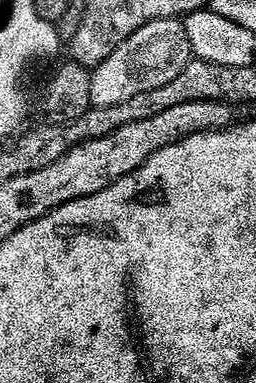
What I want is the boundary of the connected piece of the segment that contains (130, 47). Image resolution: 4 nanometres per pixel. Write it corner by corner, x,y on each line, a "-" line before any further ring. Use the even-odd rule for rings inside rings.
180,19
156,20
140,28
127,42
123,42
98,68
92,69
91,102
93,108
118,108
127,102
145,98
148,92
160,93
171,82
175,82
183,74
183,70
191,63
189,43
185,37
185,26

